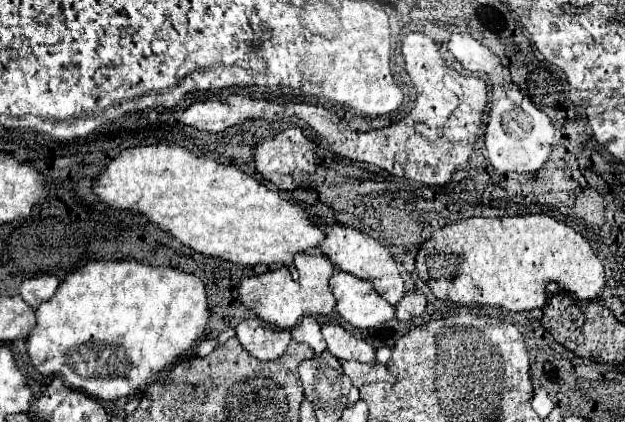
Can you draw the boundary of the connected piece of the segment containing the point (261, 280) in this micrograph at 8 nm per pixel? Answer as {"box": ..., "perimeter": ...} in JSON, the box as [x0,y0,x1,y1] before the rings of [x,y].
{"box":[238,251,336,329],"perimeter":[[[318,251],[298,253],[294,263],[298,269],[296,281],[292,279],[290,269],[282,265],[280,269],[268,269],[260,275],[242,277],[240,287],[238,287],[240,303],[246,305],[248,309],[256,311],[256,315],[266,325],[276,327],[276,329],[296,327],[298,321],[302,319],[302,315],[328,315],[334,311],[334,305],[336,305],[334,295],[330,293],[330,287],[328,287],[328,279],[330,279],[330,273],[334,271],[334,263]]]}

